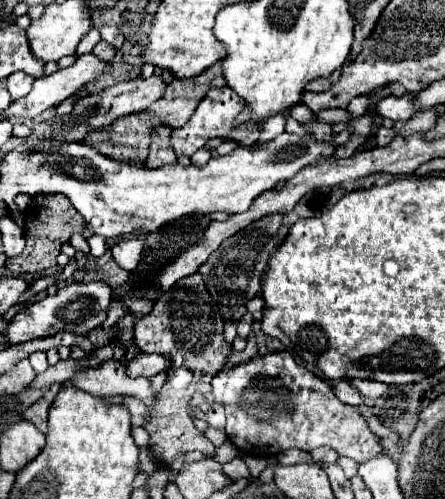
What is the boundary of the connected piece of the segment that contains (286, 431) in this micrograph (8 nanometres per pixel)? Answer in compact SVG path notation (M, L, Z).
M274 352L266 356L256 356L250 362L220 370L212 378L212 394L214 394L214 402L222 404L226 410L226 434L230 442L250 456L270 458L288 448L300 448L300 450L310 452L318 446L330 446L340 456L348 456L360 464L384 450L380 446L380 438L370 432L360 412L340 402L336 394L332 392L332 388L324 380L308 372L306 368L298 366L290 352Z

